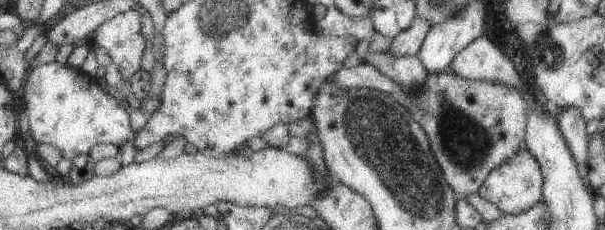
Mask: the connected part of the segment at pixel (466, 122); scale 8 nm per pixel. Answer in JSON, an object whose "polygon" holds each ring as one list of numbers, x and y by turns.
{"polygon":[[363,63,356,67,342,67,325,81,332,81,340,89,382,91,404,105,426,133,433,155,453,193,459,197,474,194,494,167,501,166,506,159,517,154,520,143,525,139,528,105,522,92,500,83,470,81,446,71,428,73,427,76,426,87,416,93,398,87,393,80]]}

